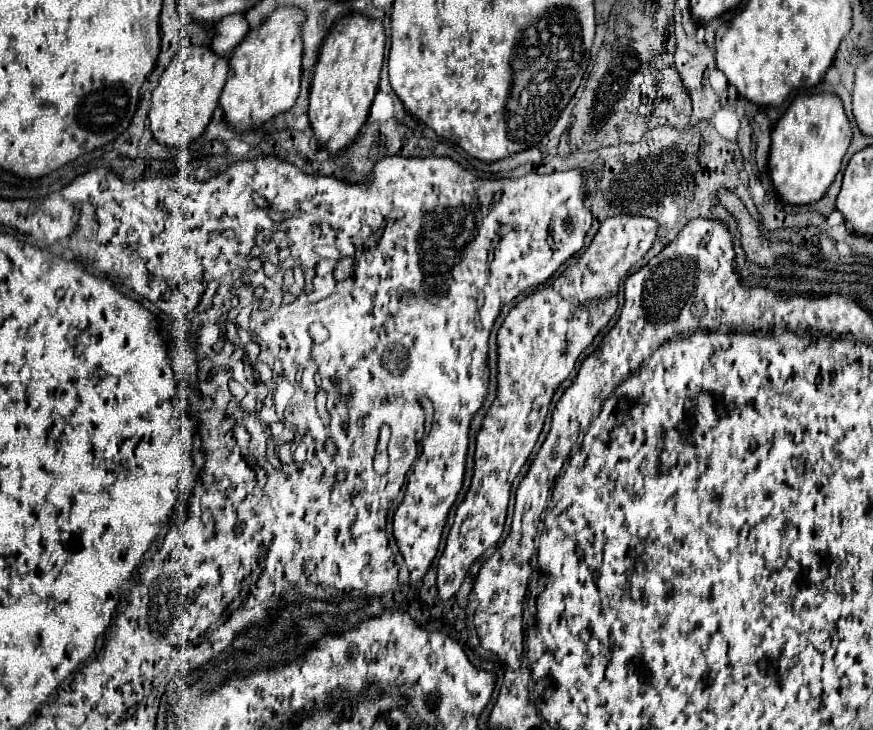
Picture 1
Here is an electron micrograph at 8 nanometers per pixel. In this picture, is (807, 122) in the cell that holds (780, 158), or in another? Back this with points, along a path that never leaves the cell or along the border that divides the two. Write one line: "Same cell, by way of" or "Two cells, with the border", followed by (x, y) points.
Same cell, by way of (796, 141)

